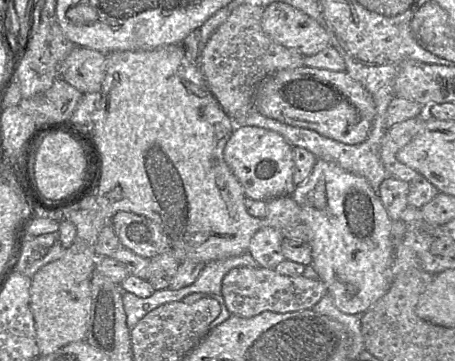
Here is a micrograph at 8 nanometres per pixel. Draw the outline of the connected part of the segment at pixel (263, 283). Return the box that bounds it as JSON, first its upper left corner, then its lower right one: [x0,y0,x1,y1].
[221,267,328,318]

